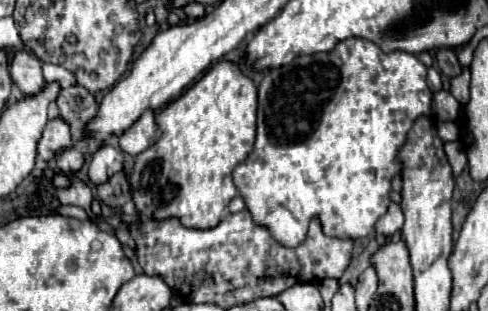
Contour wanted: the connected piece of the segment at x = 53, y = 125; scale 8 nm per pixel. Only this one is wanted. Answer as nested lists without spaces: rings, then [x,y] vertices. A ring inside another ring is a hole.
[[[49,120],[45,126],[45,132],[37,144],[37,160],[39,162],[49,162],[57,150],[69,148],[71,146],[71,134],[69,134],[69,126],[61,120]]]

